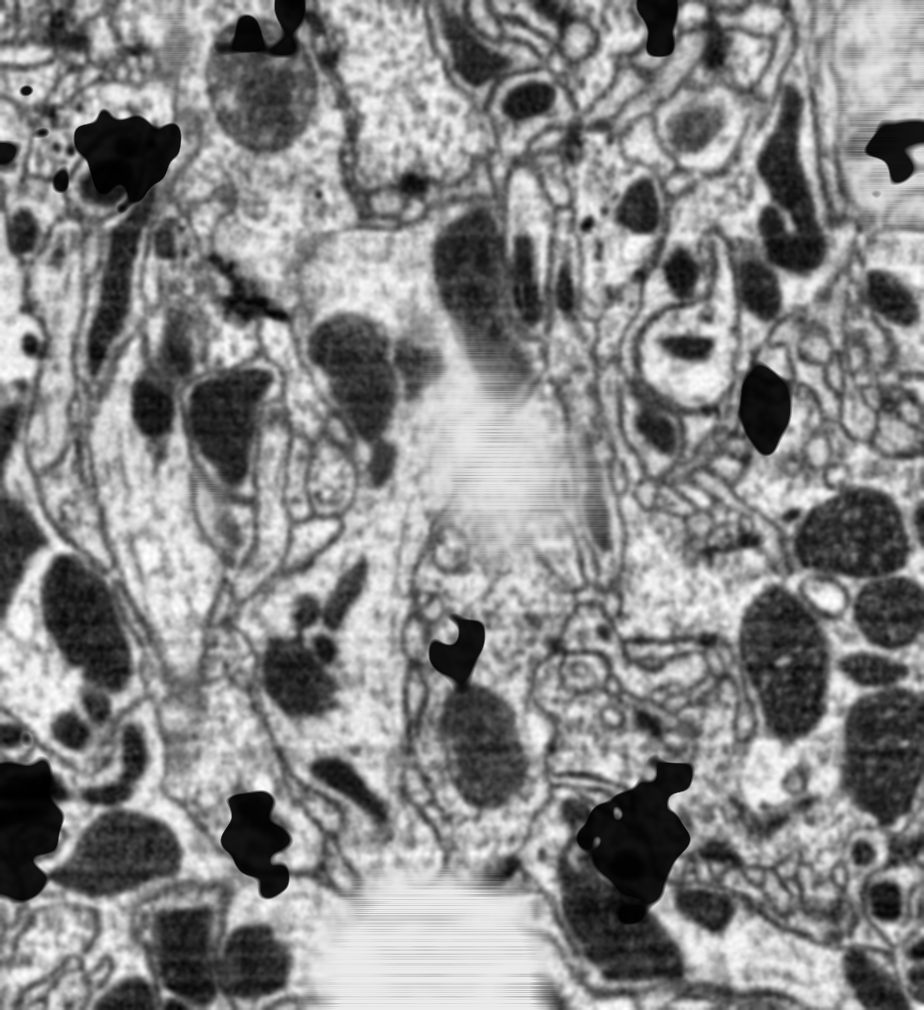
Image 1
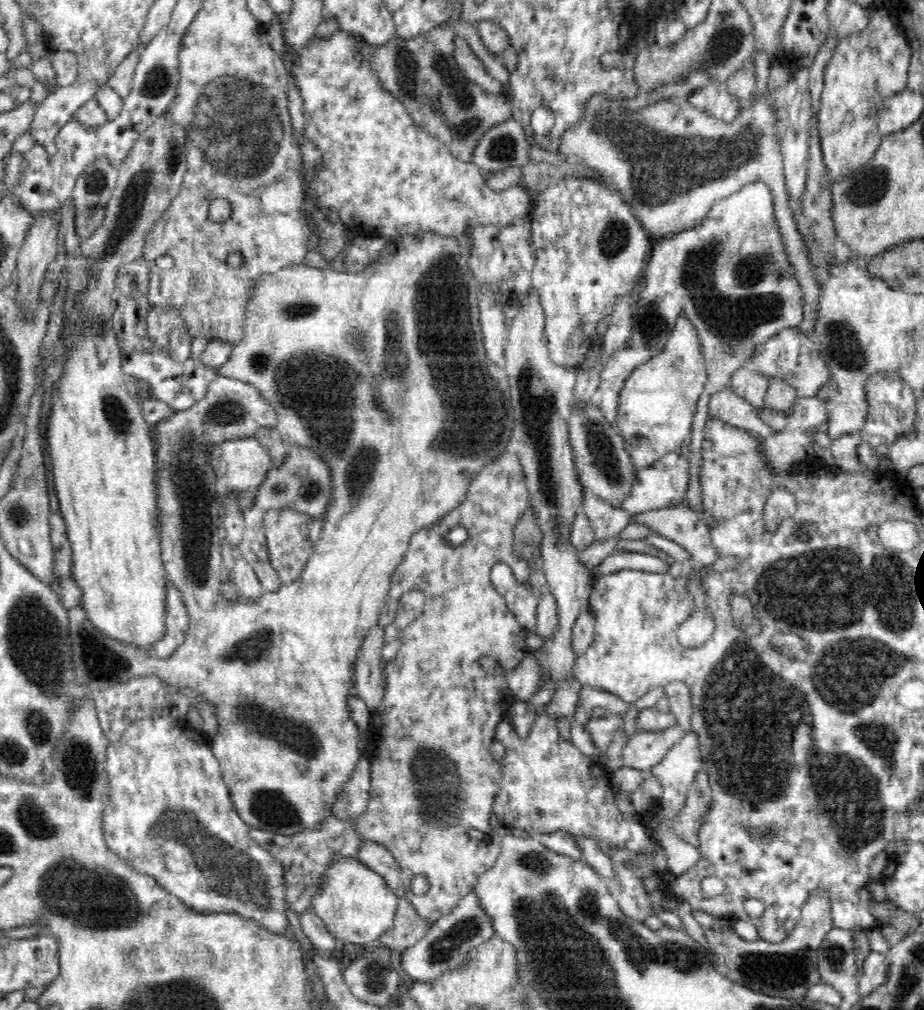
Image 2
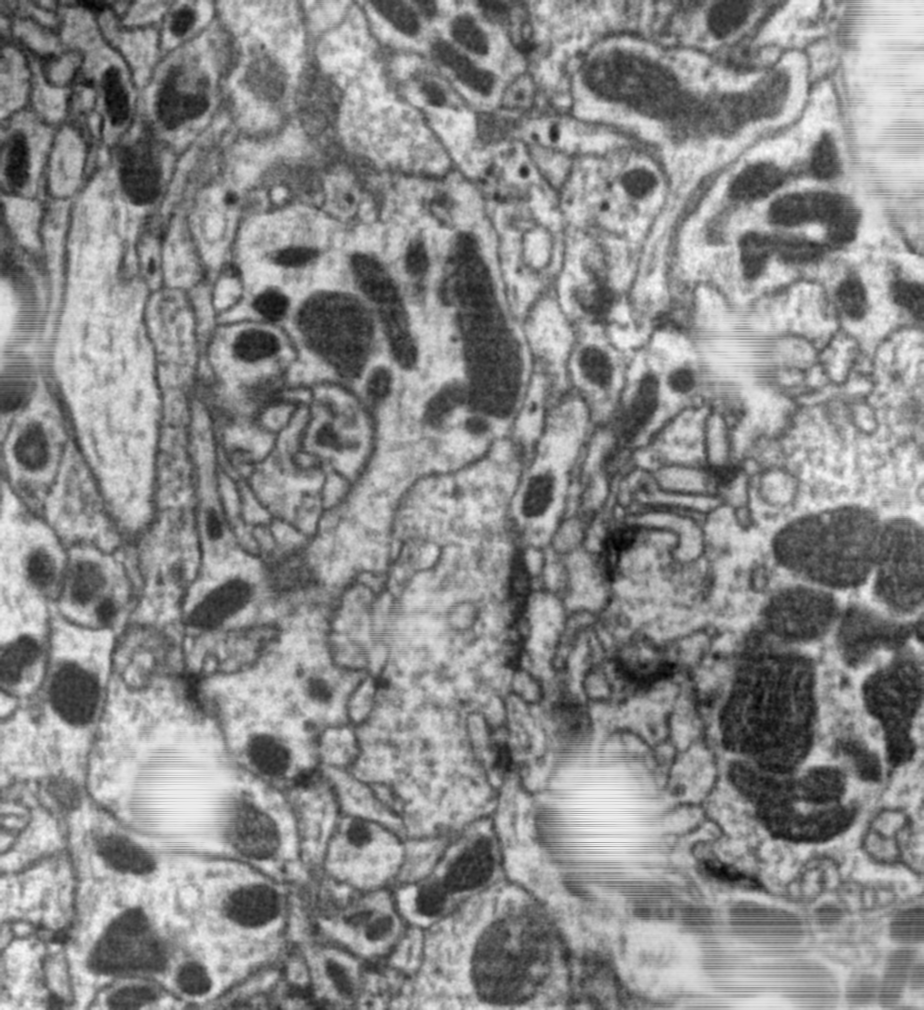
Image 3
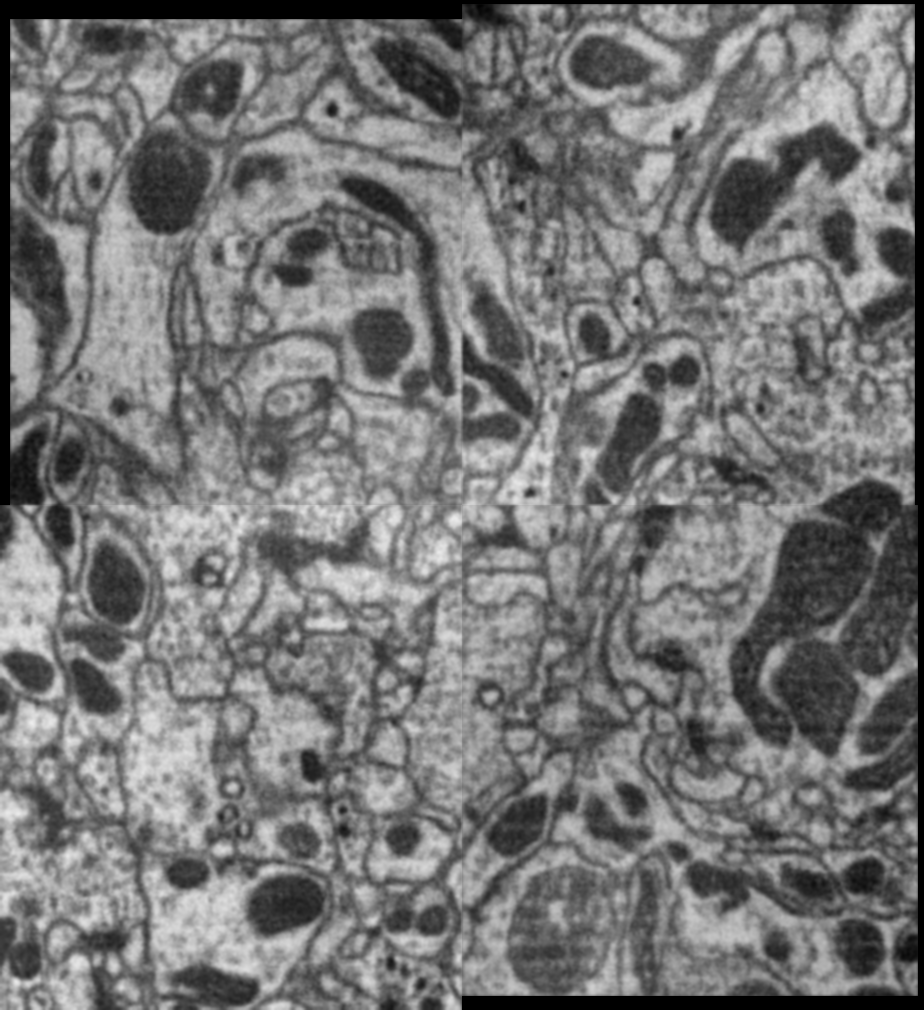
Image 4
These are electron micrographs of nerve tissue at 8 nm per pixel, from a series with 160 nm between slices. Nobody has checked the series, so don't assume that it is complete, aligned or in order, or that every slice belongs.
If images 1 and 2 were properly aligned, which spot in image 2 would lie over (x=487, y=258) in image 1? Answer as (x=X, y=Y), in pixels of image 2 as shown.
(x=455, y=309)

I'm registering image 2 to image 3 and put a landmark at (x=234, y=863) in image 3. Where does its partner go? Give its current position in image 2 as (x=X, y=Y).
(x=233, y=916)

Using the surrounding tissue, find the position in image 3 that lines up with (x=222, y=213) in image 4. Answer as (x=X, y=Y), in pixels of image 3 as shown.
(x=202, y=184)

